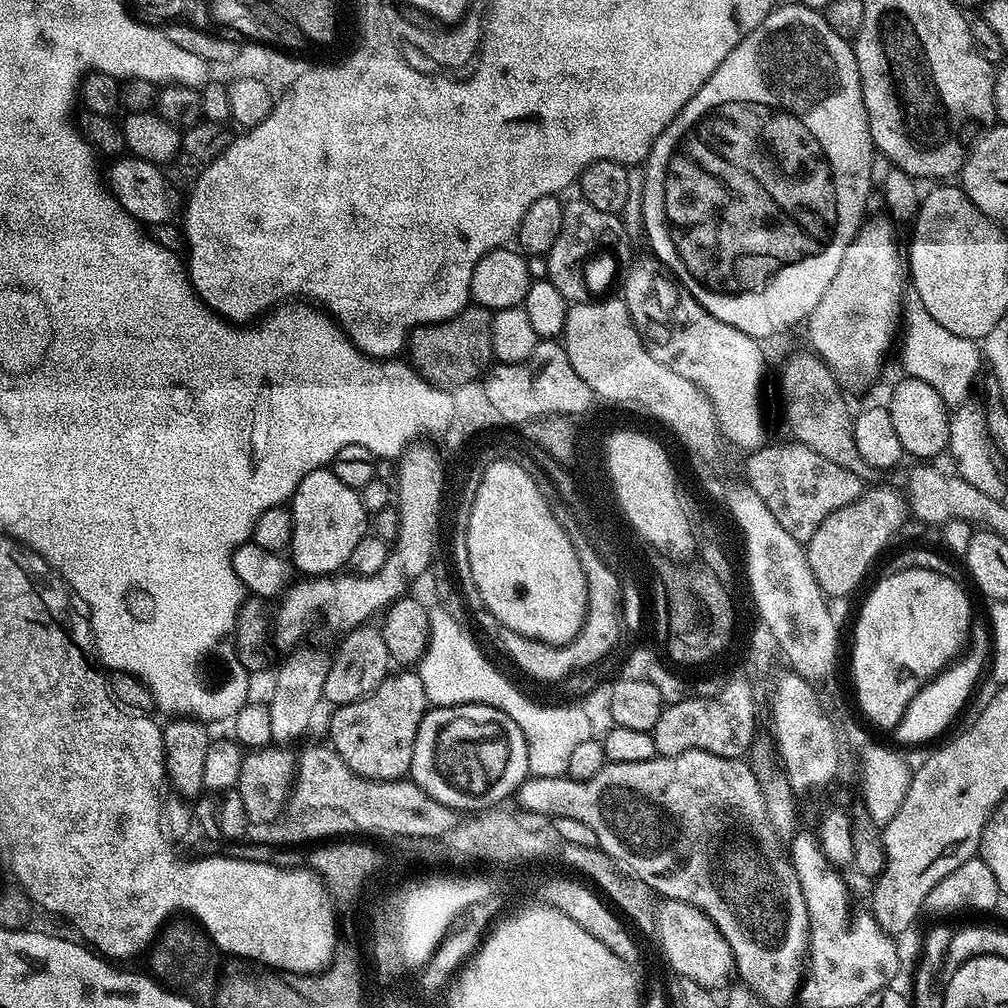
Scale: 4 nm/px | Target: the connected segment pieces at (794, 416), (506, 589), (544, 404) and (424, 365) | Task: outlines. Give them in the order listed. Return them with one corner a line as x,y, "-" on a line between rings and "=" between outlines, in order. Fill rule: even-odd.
805,349
792,353
784,362
780,374
780,392
786,424
797,443
810,446
816,454
850,470
866,484
874,484
882,476
881,471
863,461
855,445
853,422
855,415
850,410
839,386
839,379
831,368
814,352
=
494,462
482,474
480,485
476,490
476,495
471,498
470,505
472,505
472,509
468,512
468,547
466,547
466,553
473,574
474,586
477,587
478,594
481,595
481,602
484,604
485,609
507,631
516,632
518,635
531,640
540,640
543,644
569,644
577,636
580,627
584,624
584,615
588,609
588,586
578,554
575,553
575,548
562,526
551,516
550,507
546,504
542,495
539,494
535,479
530,474
526,474
521,467
514,465
513,462
=
541,339
530,356
517,364
497,363
487,373
483,385
487,407
492,407
497,413
492,412
500,420
502,418
506,423
515,426
524,425
540,417
579,418
578,416
591,406
592,400
594,401
590,386
586,386
586,382
578,378
578,370
570,366
570,358
563,343
555,339
=
469,306
440,324
422,324
413,328
406,345
407,359
429,384
438,388
451,390
471,380
479,381
494,360
491,348
492,317
493,313
487,308

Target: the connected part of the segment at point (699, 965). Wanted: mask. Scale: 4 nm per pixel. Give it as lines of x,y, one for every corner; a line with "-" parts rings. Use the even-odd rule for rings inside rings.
667,900
662,906
656,912
655,935
660,936
660,948
677,977
698,982
703,988
723,989
729,983
727,980
733,979
734,961
718,926
701,908
690,906
685,900

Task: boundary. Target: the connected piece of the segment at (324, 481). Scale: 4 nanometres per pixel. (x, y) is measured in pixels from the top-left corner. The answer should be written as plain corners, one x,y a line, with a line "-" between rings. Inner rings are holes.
331,467
319,468
306,474
306,478
302,478
302,482
298,482
294,490
290,507
292,509
290,560
299,571
300,568
304,571
301,573
312,578
339,573
347,565
354,546
362,542
362,538
370,528
370,514
362,506
359,491
346,486
342,478
332,473

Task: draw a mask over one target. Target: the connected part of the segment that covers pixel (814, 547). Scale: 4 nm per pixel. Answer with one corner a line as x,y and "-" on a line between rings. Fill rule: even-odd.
872,486
861,494
850,506
834,510
814,530
812,537
806,541
807,558
810,569
828,598
844,596
852,592
864,580
868,567
876,560
876,555
892,540
895,532
899,533
906,519
906,500
892,488

